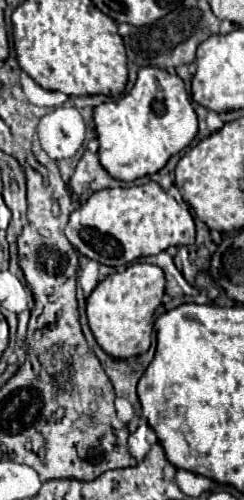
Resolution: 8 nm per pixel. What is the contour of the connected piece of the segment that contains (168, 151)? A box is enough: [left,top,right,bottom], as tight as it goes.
[94,66,198,182]

